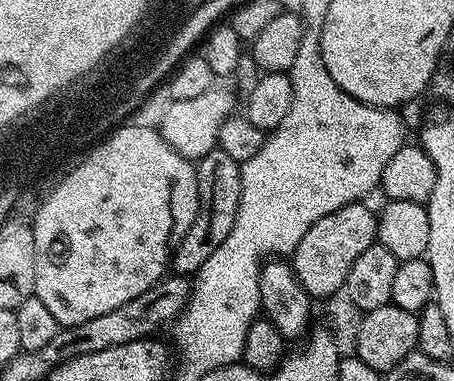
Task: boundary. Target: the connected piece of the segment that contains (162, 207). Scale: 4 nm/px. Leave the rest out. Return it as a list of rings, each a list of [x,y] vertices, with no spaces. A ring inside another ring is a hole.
[[[118,125],[72,167],[72,178],[55,190],[57,194],[49,200],[36,223],[33,293],[43,300],[51,316],[55,316],[58,327],[95,320],[95,316],[103,316],[119,308],[119,304],[135,300],[135,296],[160,282],[171,266],[173,229],[177,226],[176,233],[185,234],[197,215],[199,188],[196,165],[175,152],[160,129],[127,125]]]

